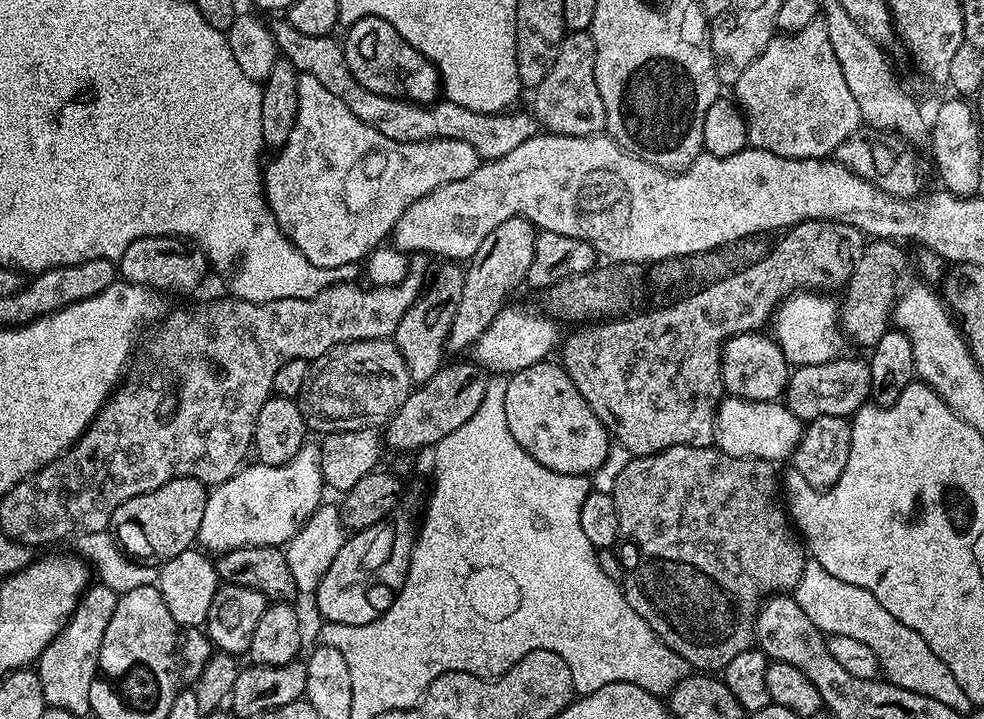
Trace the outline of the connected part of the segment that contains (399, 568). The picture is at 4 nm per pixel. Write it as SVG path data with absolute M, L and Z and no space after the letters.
M394 520L349 535L334 562L330 562L314 593L316 608L327 623L346 626L369 624L396 601L410 570L414 524L408 520Z

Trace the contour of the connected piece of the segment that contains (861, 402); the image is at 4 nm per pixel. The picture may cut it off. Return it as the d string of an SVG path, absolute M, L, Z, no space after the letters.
M846 356L821 364L801 364L789 371L788 387L782 400L800 421L817 420L823 416L848 418L869 403L872 387L867 359L855 360L852 356Z

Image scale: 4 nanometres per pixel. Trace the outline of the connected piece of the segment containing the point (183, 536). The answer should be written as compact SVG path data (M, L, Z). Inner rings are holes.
M179 476L167 480L158 486L158 490L150 490L122 502L122 506L114 510L110 525L116 543L129 557L144 562L163 562L182 554L197 543L208 494L209 489L200 480Z

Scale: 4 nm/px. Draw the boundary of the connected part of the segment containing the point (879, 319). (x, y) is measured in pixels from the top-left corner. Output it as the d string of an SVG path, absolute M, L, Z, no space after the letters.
M877 240L865 243L864 252L858 258L858 262L854 266L854 274L850 274L848 283L843 289L844 304L838 308L838 323L840 331L845 337L850 338L856 344L861 344L864 350L871 350L878 342L878 338L882 338L882 334L887 332L890 327L890 317L898 295L898 287L896 288L896 272L903 270L907 264L910 264L910 256L903 252L901 245L895 240Z

